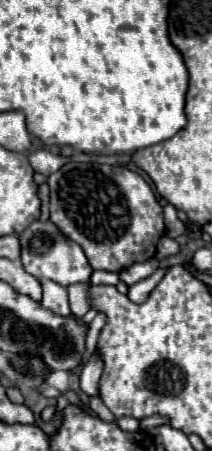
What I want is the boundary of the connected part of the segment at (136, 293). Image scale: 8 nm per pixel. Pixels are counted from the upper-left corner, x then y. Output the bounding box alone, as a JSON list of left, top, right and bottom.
[127,269,167,303]

